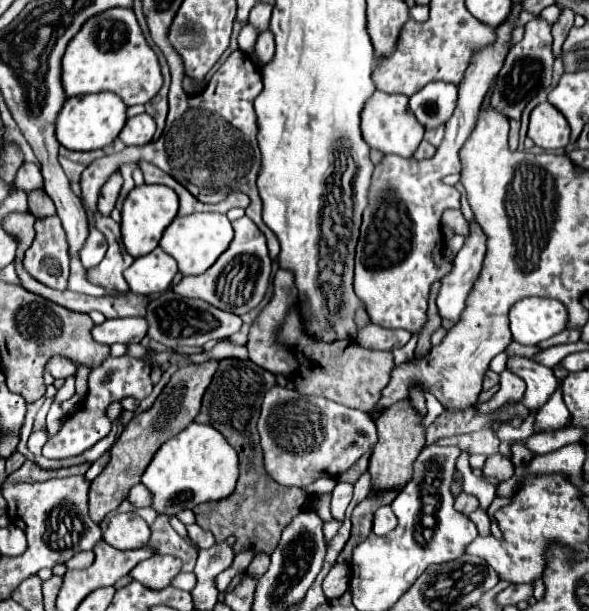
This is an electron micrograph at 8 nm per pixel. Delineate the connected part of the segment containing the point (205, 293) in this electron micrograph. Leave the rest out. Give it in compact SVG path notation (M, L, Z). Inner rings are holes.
M248 217L232 221L232 227L234 227L234 239L230 243L230 247L218 257L218 261L210 269L206 269L202 275L182 277L182 281L178 285L174 285L172 289L174 289L174 293L178 293L182 297L204 299L222 311L230 311L234 315L244 315L262 301L262 297L268 289L270 257L268 257L266 239L264 239L262 231Z

